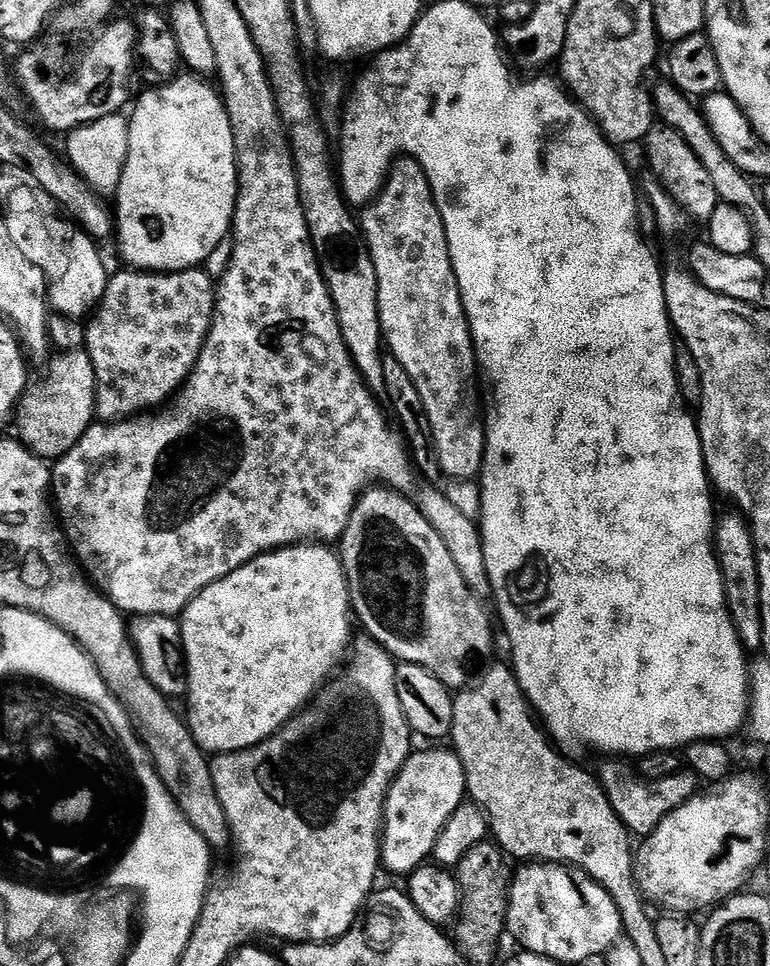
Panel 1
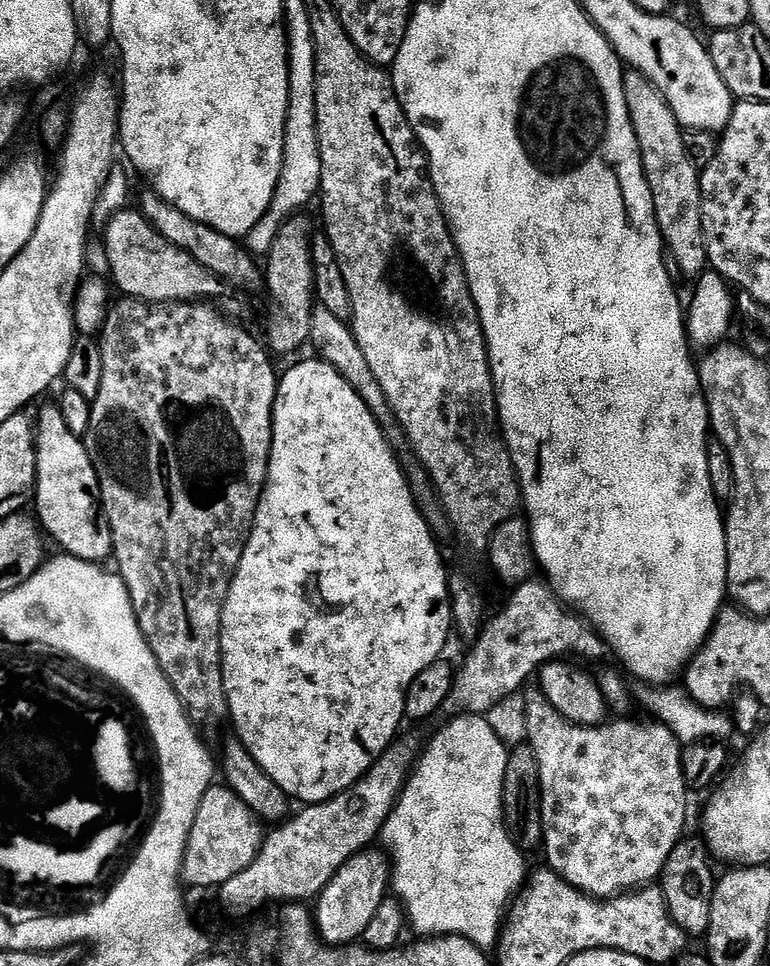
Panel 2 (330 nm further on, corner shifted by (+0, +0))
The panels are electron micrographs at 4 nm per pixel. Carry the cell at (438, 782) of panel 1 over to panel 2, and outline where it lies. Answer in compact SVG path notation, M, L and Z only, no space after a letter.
M365 850L350 858L334 874L314 904L314 923L317 933L325 945L348 946L363 937L370 918L378 914L378 906L390 892L390 868L379 851Z

